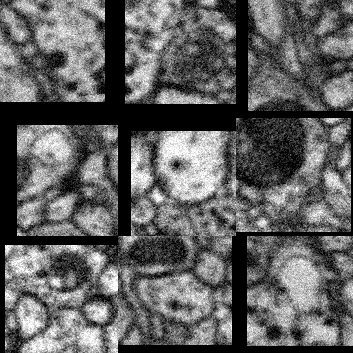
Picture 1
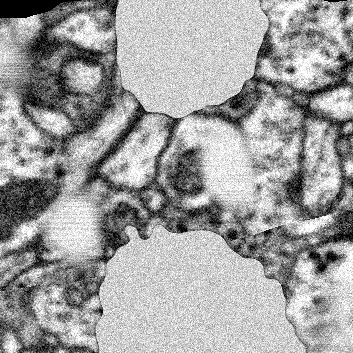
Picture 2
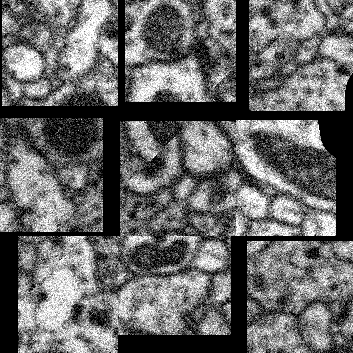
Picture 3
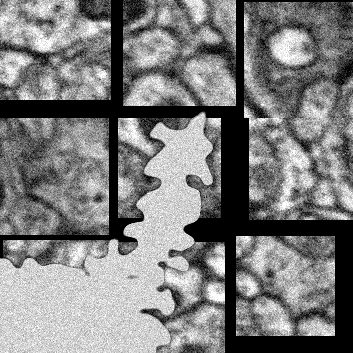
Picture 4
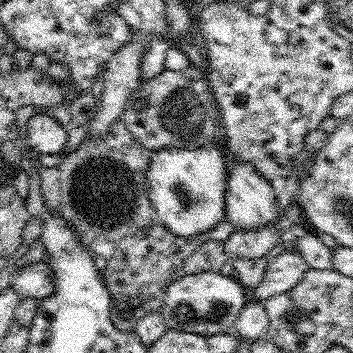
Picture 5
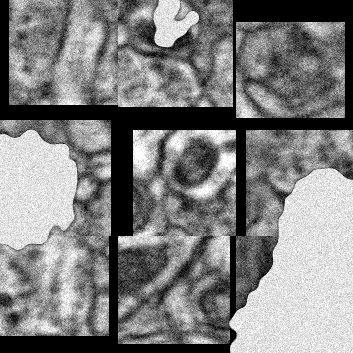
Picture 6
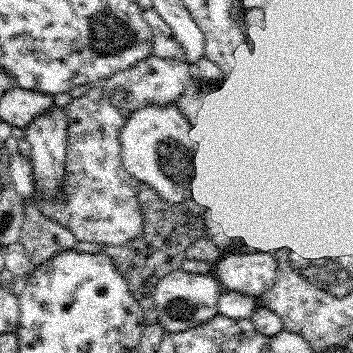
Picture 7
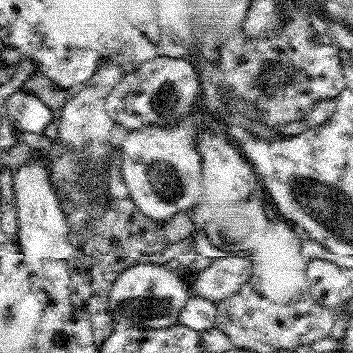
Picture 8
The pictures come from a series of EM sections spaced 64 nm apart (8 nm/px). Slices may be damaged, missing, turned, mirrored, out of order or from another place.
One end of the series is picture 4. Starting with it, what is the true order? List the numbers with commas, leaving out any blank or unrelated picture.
4, 7, 2, 6, 8, 3, 5, 1

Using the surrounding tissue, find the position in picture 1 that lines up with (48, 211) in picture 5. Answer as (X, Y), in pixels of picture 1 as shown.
(320, 169)

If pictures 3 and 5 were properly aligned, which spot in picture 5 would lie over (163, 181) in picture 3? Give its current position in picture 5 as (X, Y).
(201, 221)

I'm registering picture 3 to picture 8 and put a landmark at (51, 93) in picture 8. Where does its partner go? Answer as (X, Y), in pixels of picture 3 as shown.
(41, 38)

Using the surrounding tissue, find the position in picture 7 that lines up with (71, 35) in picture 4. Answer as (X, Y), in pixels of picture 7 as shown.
(79, 73)

